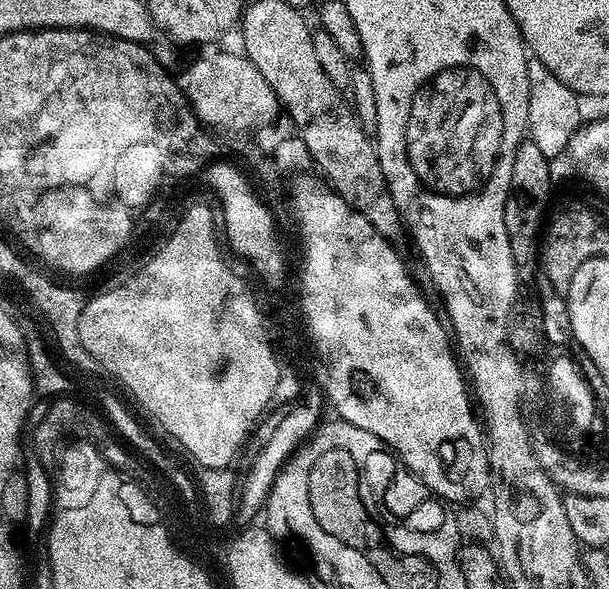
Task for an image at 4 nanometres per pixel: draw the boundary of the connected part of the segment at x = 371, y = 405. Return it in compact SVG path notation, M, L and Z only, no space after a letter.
M310 172L299 173L290 182L295 181L290 186L290 206L294 209L294 218L298 221L298 234L302 237L300 287L306 291L306 315L308 324L314 329L316 348L322 350L325 397L328 399L329 405L331 407L334 405L334 410L338 413L335 415L341 421L356 424L356 428L364 428L364 432L372 432L372 436L376 436L383 442L386 449L393 452L398 461L430 489L431 494L437 494L439 499L445 500L447 503L466 504L471 500L478 500L482 493L484 495L487 493L490 485L490 461L486 455L486 439L483 427L476 417L475 407L472 405L472 396L468 391L463 369L456 359L443 321L441 324L434 316L433 310L426 303L425 296L418 291L413 276L406 271L406 266L402 263L397 248L394 247L397 245L391 239L380 236L380 232L376 232L376 228L372 228L372 224L368 224L368 220L364 220L361 212L350 207L321 177L313 178L311 174Z

